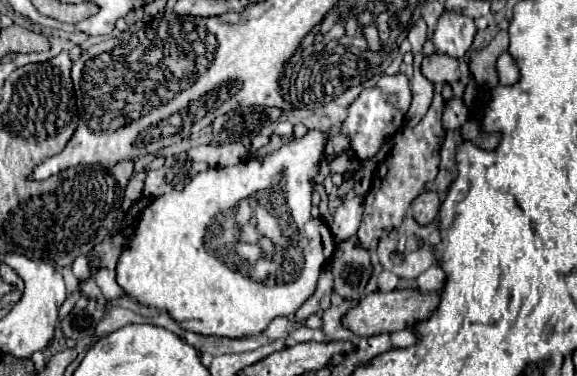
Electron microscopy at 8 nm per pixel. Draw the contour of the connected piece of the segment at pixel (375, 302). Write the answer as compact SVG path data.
M404 289L404 291L390 291L390 293L380 293L374 291L366 295L356 307L348 309L346 315L342 317L342 325L350 329L358 337L370 337L378 333L392 333L392 331L402 331L408 325L414 327L416 321L428 319L430 313L438 307L438 293L420 293L416 289Z

